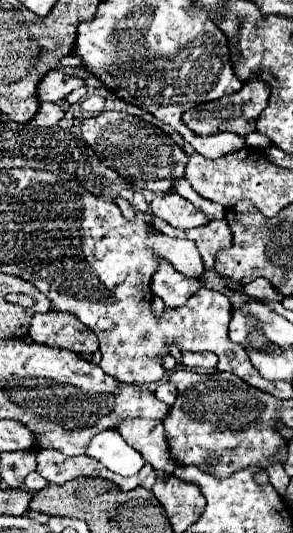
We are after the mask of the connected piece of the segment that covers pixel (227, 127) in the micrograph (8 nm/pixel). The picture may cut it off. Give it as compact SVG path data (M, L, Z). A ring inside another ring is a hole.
M252 79L252 83L244 83L244 87L230 97L222 97L216 101L208 101L204 105L190 107L182 115L182 119L184 119L184 125L190 127L190 131L194 131L196 135L202 135L202 137L216 135L222 131L230 131L236 135L248 135L256 127L256 117L268 105L268 95L270 95L270 91L268 91L266 83L260 83L260 79Z

